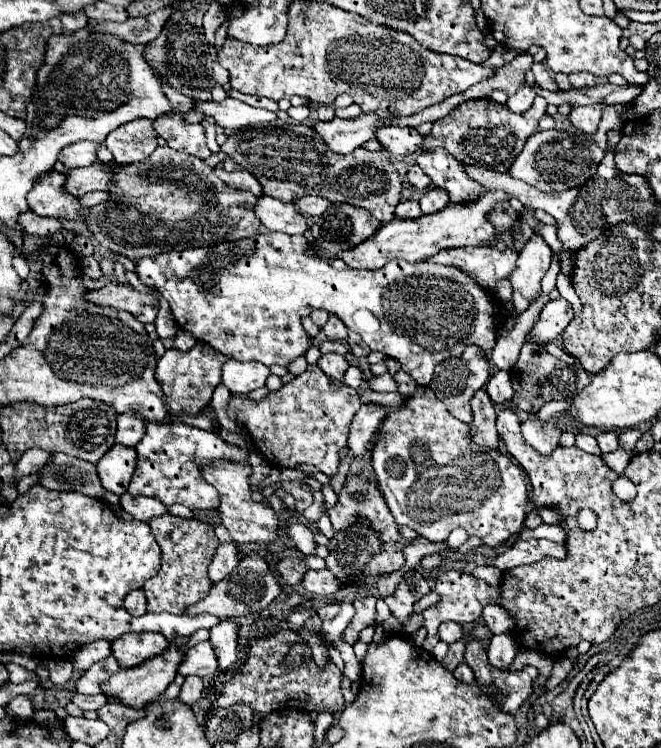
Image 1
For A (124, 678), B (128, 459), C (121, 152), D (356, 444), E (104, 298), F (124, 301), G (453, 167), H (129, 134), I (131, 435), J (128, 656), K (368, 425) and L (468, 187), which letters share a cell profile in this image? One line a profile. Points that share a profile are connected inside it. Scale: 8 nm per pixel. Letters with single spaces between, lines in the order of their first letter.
A
B
C H
D K
E F
G L
I
J

